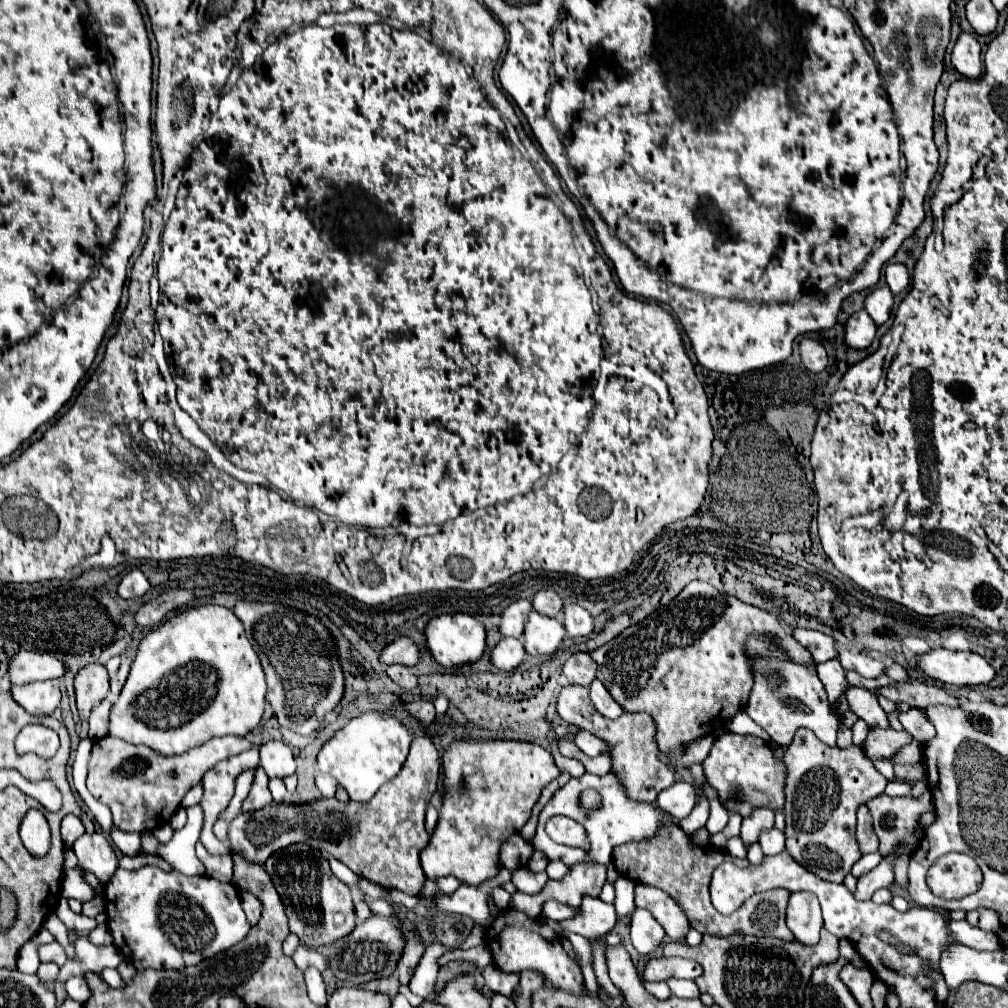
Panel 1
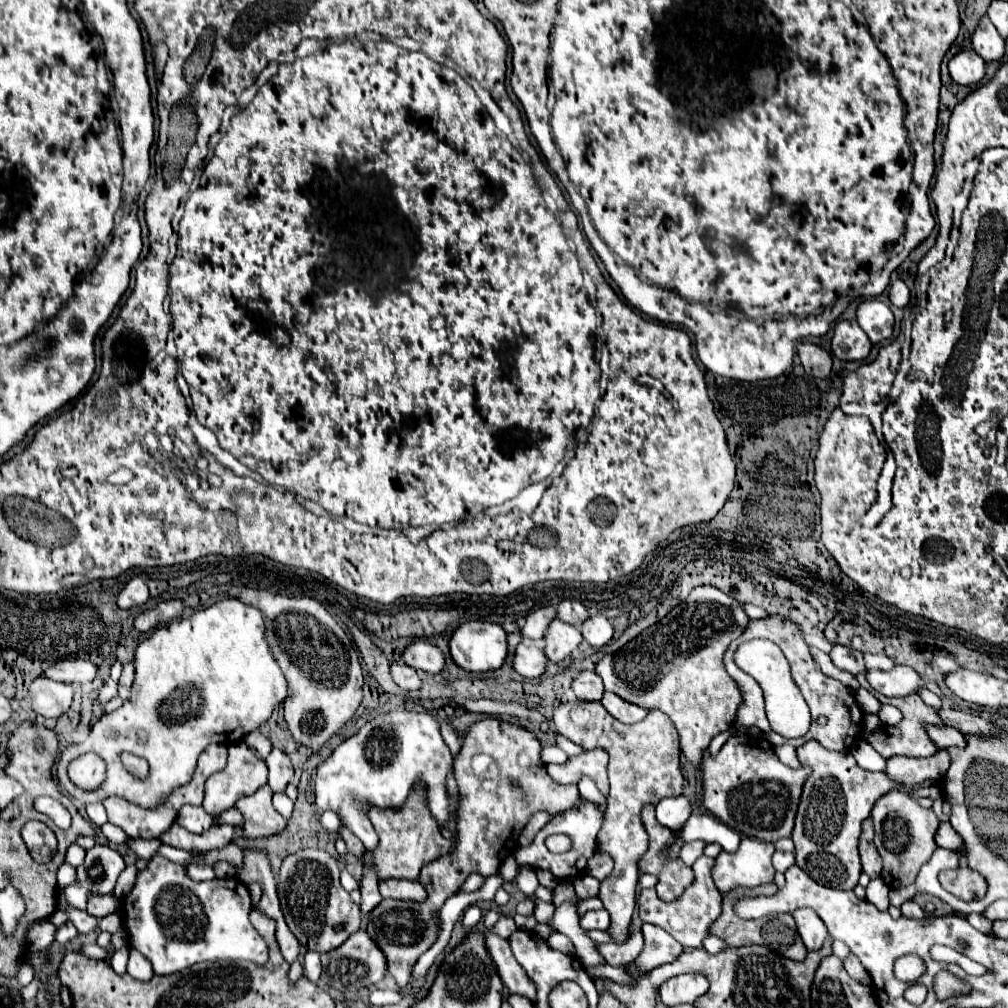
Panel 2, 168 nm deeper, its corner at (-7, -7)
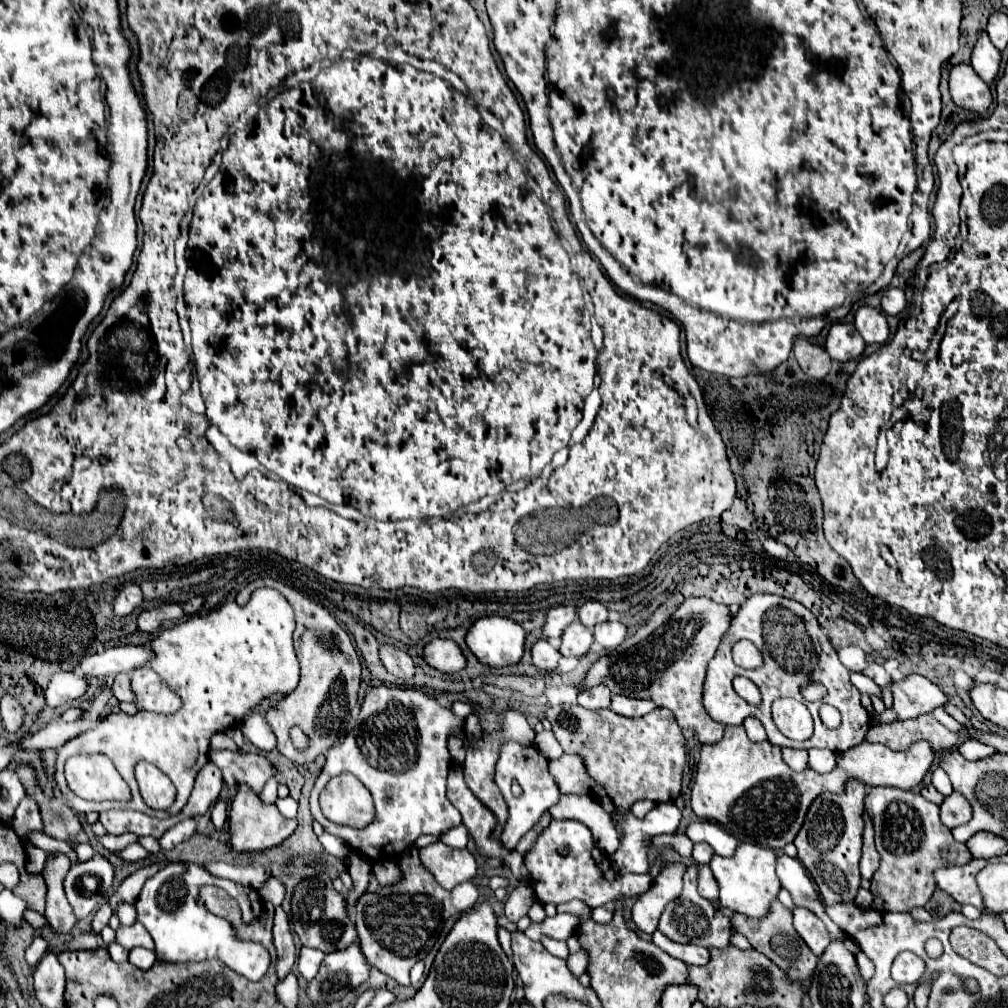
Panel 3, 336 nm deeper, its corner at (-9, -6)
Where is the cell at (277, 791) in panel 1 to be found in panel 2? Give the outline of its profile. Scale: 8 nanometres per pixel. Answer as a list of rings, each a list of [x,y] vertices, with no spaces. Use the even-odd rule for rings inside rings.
[[[274,793],[274,807],[276,807],[276,811],[282,815],[282,817],[290,817],[292,815],[292,801],[288,799],[288,795],[286,793]]]

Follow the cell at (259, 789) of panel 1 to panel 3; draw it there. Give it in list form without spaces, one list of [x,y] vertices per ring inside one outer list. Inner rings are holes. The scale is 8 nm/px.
[[[238,786],[238,792],[230,806],[228,824],[230,824],[228,826],[230,844],[232,844],[232,850],[236,852],[262,852],[262,850],[274,848],[282,844],[298,826],[296,820],[284,818],[274,804],[262,804],[260,798],[252,790],[248,790],[248,786]]]

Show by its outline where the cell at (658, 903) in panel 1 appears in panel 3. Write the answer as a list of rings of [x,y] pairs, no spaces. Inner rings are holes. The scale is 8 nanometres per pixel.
[[[686,868],[682,894],[676,900],[668,902],[668,906],[662,910],[660,922],[658,922],[658,930],[666,938],[670,938],[672,942],[680,942],[680,944],[692,942],[692,944],[706,946],[706,948],[724,948],[724,946],[728,946],[730,936],[732,936],[730,920],[720,910],[716,910],[706,898],[702,898],[698,894],[698,888],[696,888],[696,868]]]

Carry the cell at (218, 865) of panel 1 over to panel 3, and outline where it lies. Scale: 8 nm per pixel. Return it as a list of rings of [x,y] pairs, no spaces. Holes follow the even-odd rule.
[[[138,843],[131,844],[115,854],[124,862],[138,862],[138,860],[146,859],[146,856],[149,855],[148,851]]]

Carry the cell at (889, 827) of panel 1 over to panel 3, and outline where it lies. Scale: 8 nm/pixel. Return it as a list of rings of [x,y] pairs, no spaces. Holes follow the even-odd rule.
[[[870,788],[864,800],[866,812],[872,818],[874,832],[876,832],[876,848],[882,856],[880,868],[872,876],[872,886],[870,892],[872,896],[880,896],[884,900],[884,908],[888,912],[908,912],[912,908],[924,906],[936,888],[936,880],[932,878],[934,870],[944,868],[944,866],[964,866],[972,860],[970,850],[966,844],[960,844],[952,838],[950,828],[946,828],[940,822],[940,808],[926,798],[922,798],[920,792],[914,790],[900,790],[900,788]]]

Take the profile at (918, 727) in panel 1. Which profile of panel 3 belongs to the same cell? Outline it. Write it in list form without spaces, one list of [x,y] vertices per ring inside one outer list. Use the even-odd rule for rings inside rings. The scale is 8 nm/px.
[[[972,738],[964,740],[964,742],[958,746],[958,750],[960,750],[960,754],[962,754],[966,760],[980,760],[980,758],[986,758],[986,756],[996,754],[996,750],[992,750],[992,746],[982,744],[982,742],[978,742],[978,740],[972,740]]]

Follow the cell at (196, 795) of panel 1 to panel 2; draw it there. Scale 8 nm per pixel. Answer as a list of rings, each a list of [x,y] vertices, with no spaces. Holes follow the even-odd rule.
[[[184,805],[178,813],[176,823],[186,827],[192,833],[204,833],[212,827],[212,815],[204,811],[204,807],[194,807],[194,805]]]

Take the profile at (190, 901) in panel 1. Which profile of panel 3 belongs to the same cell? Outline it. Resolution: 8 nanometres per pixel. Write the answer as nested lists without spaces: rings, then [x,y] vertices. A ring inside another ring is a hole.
[[[174,862],[162,866],[152,878],[146,880],[138,900],[134,902],[136,918],[144,924],[150,936],[156,942],[156,956],[164,962],[198,962],[208,958],[220,958],[238,974],[246,976],[248,980],[260,980],[270,964],[270,954],[256,942],[238,942],[234,936],[234,928],[214,914],[210,914],[204,904],[198,900],[198,888],[202,884],[212,884],[224,888],[240,906],[244,922],[254,922],[260,914],[264,902],[260,900],[254,888],[246,888],[226,878],[212,876],[200,864],[186,864]]]

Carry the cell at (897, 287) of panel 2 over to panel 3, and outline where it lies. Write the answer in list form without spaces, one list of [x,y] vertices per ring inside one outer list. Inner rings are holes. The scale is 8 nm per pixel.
[[[888,288],[884,292],[884,296],[882,296],[882,312],[884,314],[896,316],[896,314],[900,314],[904,310],[904,306],[906,306],[906,296],[904,296],[902,290]]]

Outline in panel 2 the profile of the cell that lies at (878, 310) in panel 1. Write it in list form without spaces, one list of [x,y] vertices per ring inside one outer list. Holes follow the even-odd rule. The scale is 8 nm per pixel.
[[[864,301],[858,305],[858,323],[872,343],[880,343],[892,335],[894,315],[882,301]]]

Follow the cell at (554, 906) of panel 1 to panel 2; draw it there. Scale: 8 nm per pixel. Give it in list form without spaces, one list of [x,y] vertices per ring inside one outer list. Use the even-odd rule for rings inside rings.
[[[600,909],[600,911],[586,911],[582,917],[580,917],[580,927],[586,929],[586,931],[592,931],[592,929],[602,929],[606,931],[610,927],[610,915],[606,909]]]

